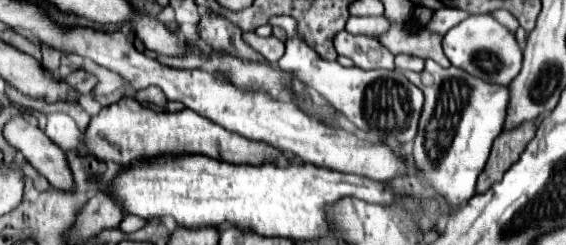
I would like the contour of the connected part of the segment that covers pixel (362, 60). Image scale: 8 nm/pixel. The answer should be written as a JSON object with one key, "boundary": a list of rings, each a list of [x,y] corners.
{"boundary":[[[341,30],[339,34],[335,34],[333,44],[335,44],[337,54],[351,58],[357,68],[393,70],[393,58],[395,56],[371,36],[353,36],[353,34]]]}

